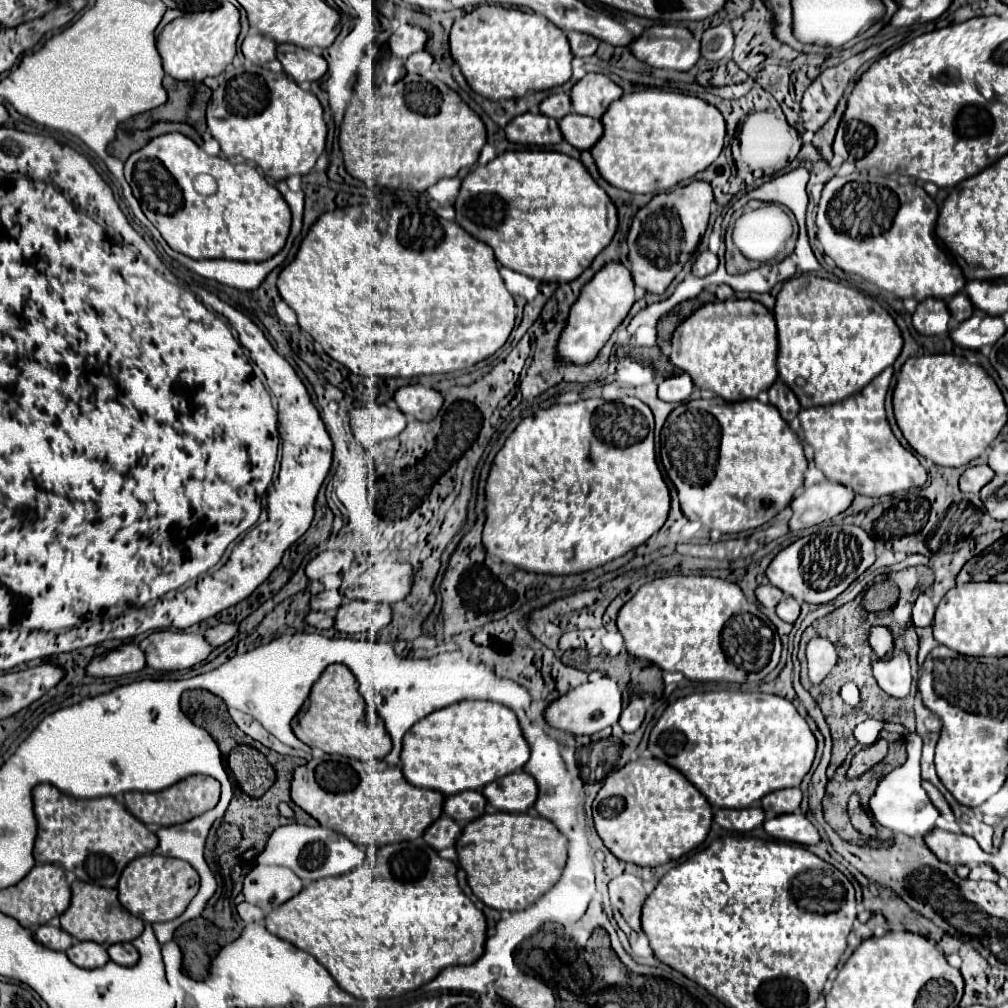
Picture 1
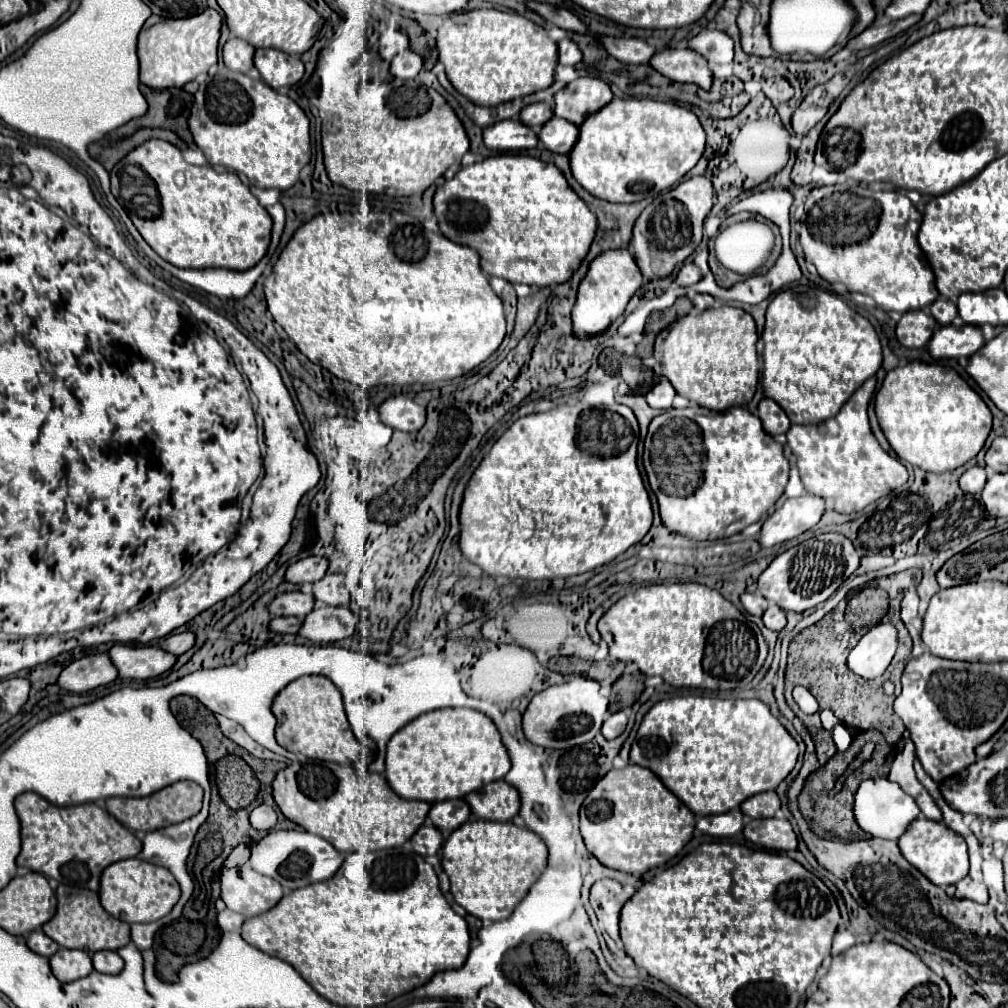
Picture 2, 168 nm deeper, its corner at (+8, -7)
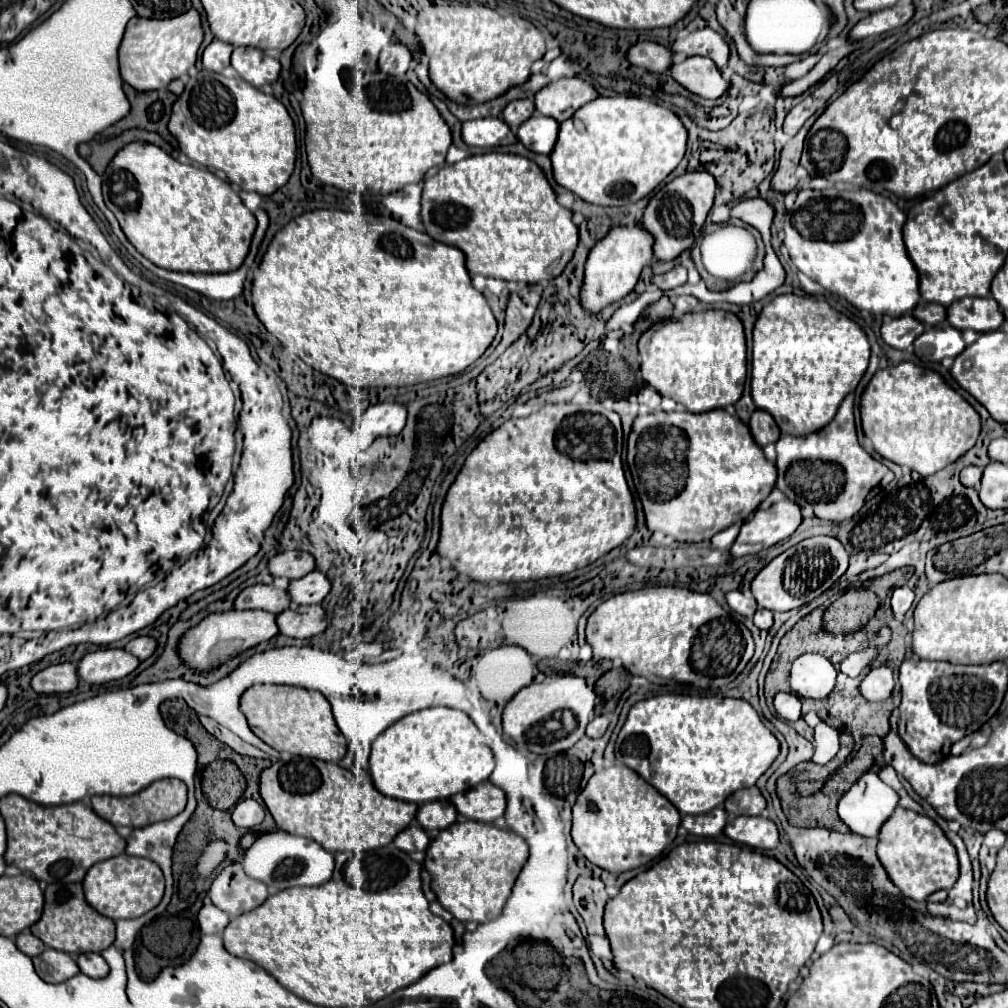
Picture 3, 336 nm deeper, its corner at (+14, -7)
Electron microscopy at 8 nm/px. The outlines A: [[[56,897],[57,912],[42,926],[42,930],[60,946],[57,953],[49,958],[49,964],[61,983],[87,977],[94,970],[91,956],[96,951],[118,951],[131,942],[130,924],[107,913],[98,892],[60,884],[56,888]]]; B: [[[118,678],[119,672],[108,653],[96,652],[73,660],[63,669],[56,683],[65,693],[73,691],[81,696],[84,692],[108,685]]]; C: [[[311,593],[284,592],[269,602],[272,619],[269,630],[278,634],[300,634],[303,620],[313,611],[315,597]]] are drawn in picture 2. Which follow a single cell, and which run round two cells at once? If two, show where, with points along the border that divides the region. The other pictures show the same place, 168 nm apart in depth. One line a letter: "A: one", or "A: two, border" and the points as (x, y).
A: two, border (60, 947), (80, 948), (87, 950), (91, 954)
B: one
C: two, border (272, 618), (283, 615), (303, 618)

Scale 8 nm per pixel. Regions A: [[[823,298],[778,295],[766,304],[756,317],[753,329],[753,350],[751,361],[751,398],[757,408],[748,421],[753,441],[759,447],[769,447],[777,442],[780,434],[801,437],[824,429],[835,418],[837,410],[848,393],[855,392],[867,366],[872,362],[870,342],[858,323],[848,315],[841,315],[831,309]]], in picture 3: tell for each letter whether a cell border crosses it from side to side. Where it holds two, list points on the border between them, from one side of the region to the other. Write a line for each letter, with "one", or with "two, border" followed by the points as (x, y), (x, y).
A: two, border (757, 410), (760, 409), (768, 412), (780, 433)

